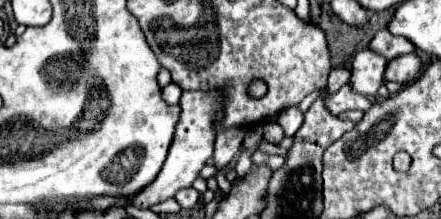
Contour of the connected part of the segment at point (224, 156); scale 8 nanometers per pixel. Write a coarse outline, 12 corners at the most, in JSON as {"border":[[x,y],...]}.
{"border":[[246,129],[216,135],[216,171],[238,155]]}

